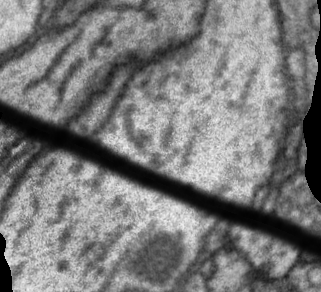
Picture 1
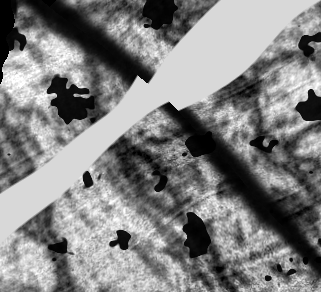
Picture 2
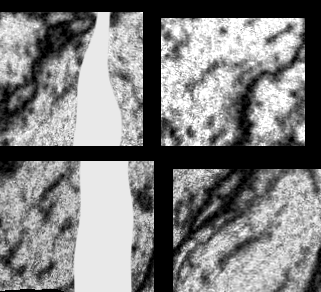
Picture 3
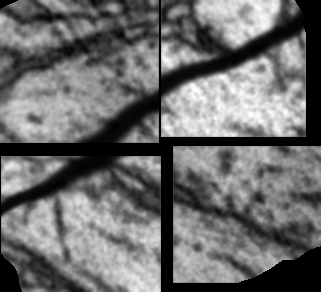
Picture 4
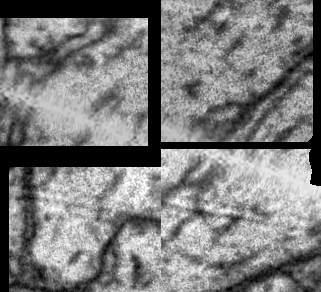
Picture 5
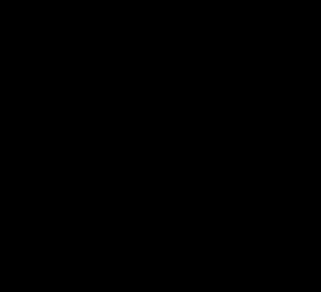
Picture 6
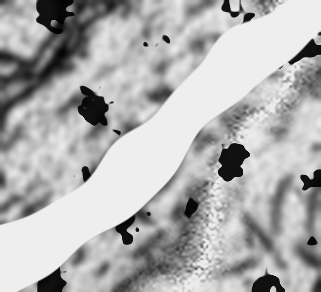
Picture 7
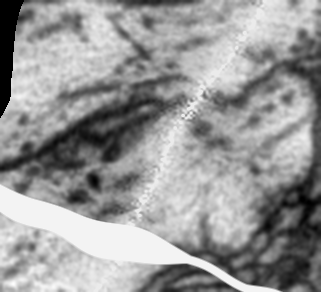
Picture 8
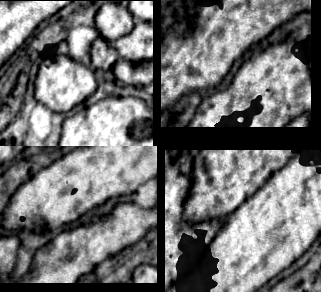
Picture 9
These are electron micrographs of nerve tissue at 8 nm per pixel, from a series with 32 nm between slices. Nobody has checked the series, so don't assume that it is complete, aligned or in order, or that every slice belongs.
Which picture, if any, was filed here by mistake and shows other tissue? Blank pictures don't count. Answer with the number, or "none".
9

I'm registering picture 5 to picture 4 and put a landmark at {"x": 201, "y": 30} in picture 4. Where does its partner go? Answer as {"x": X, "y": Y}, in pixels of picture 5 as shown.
{"x": 40, "y": 55}

